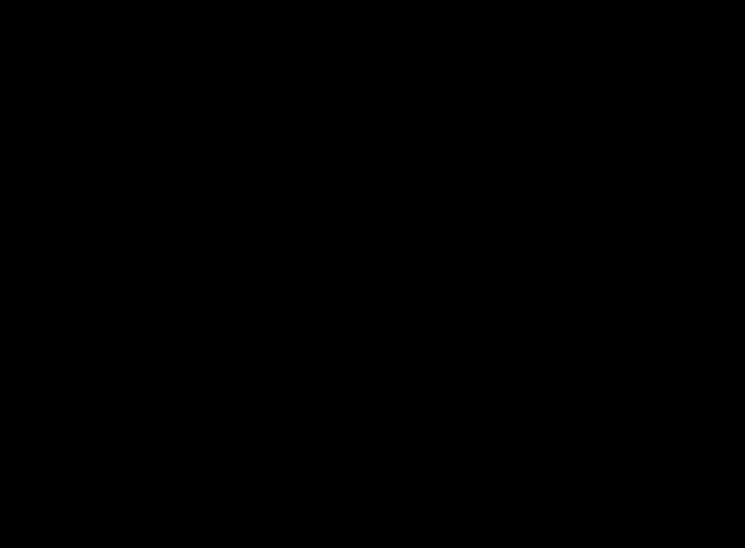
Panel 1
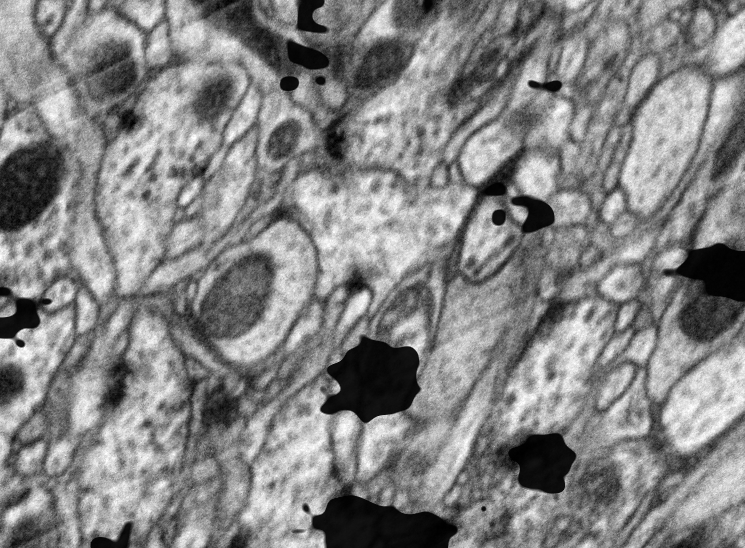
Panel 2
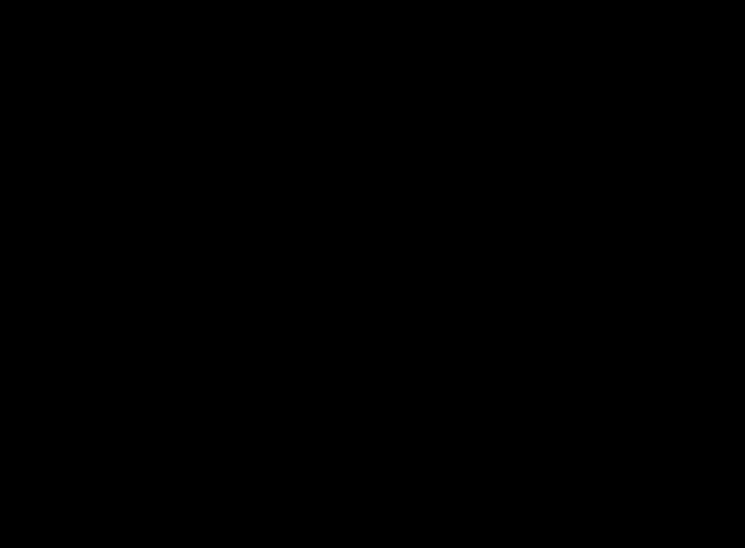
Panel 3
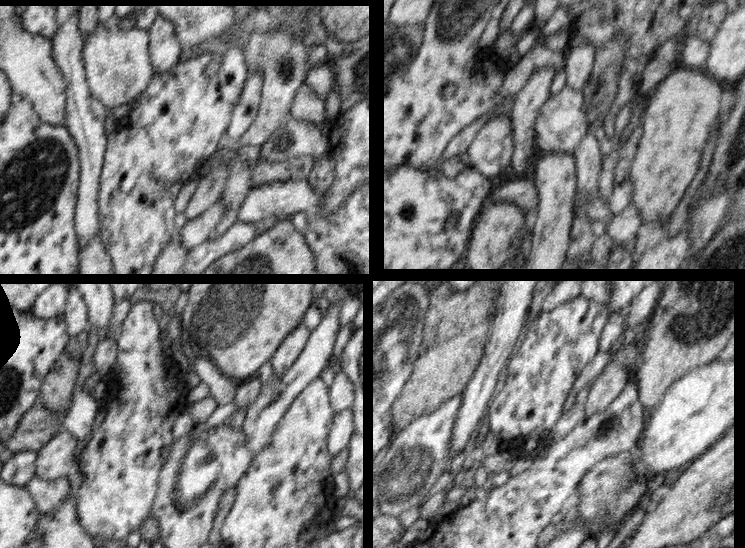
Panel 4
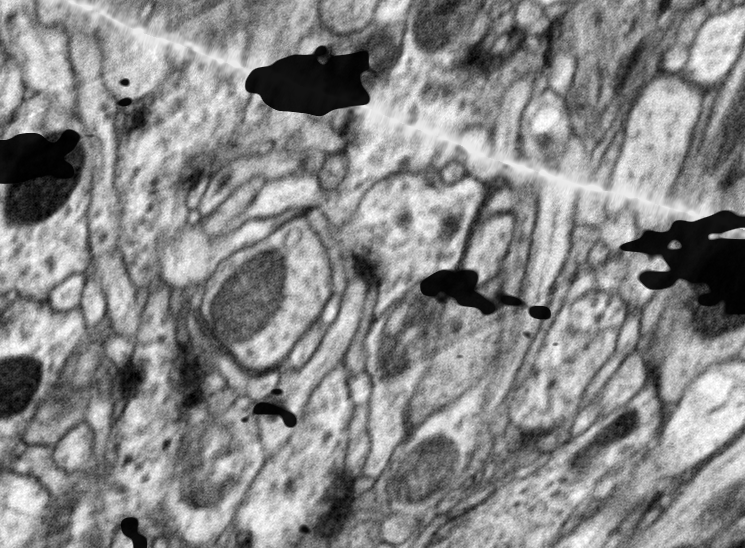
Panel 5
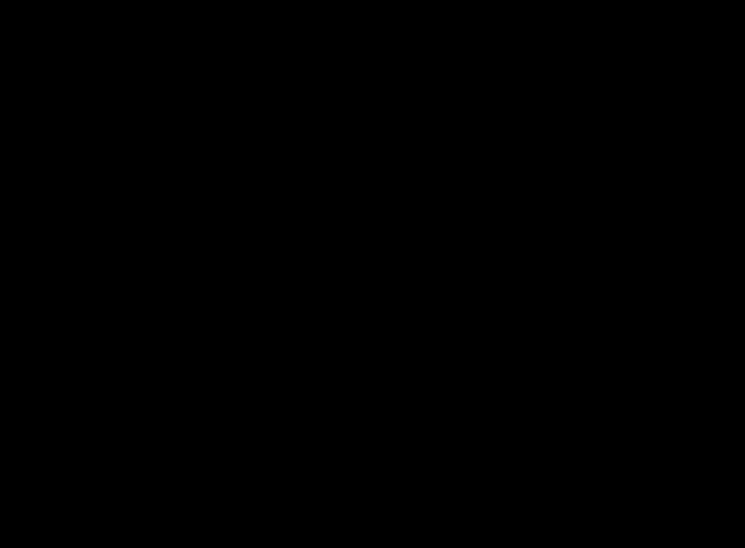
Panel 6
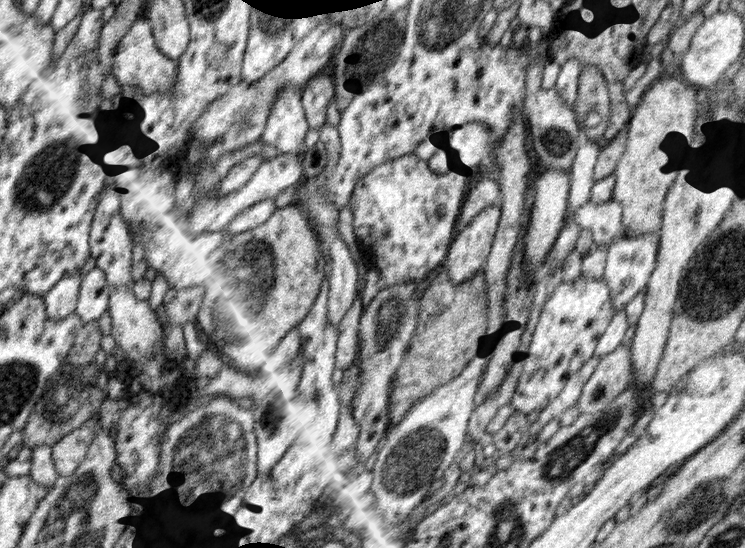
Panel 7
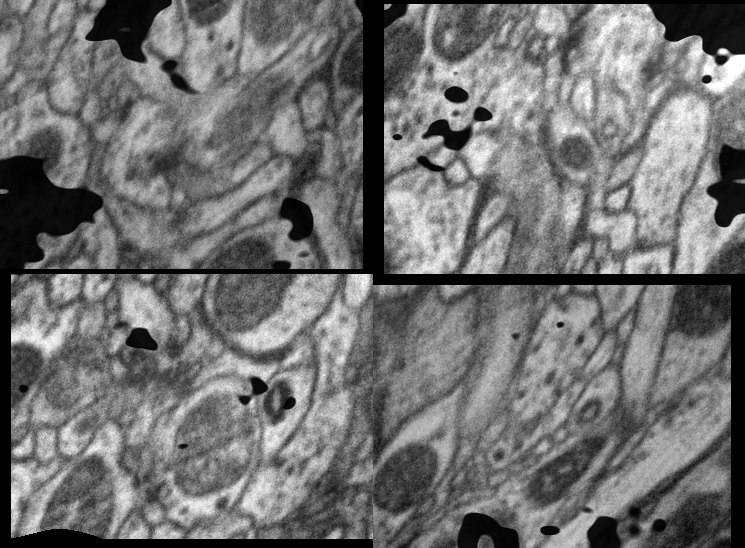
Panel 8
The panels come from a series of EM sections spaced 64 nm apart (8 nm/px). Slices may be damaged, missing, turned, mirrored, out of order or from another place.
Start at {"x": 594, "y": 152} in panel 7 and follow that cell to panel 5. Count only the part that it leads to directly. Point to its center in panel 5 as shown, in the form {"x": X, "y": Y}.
{"x": 590, "y": 211}

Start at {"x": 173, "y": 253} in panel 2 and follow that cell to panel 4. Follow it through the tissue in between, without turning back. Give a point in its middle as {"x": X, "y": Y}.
{"x": 195, "y": 233}

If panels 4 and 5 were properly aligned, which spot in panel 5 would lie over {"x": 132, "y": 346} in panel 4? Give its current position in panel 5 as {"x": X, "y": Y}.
{"x": 150, "y": 340}

